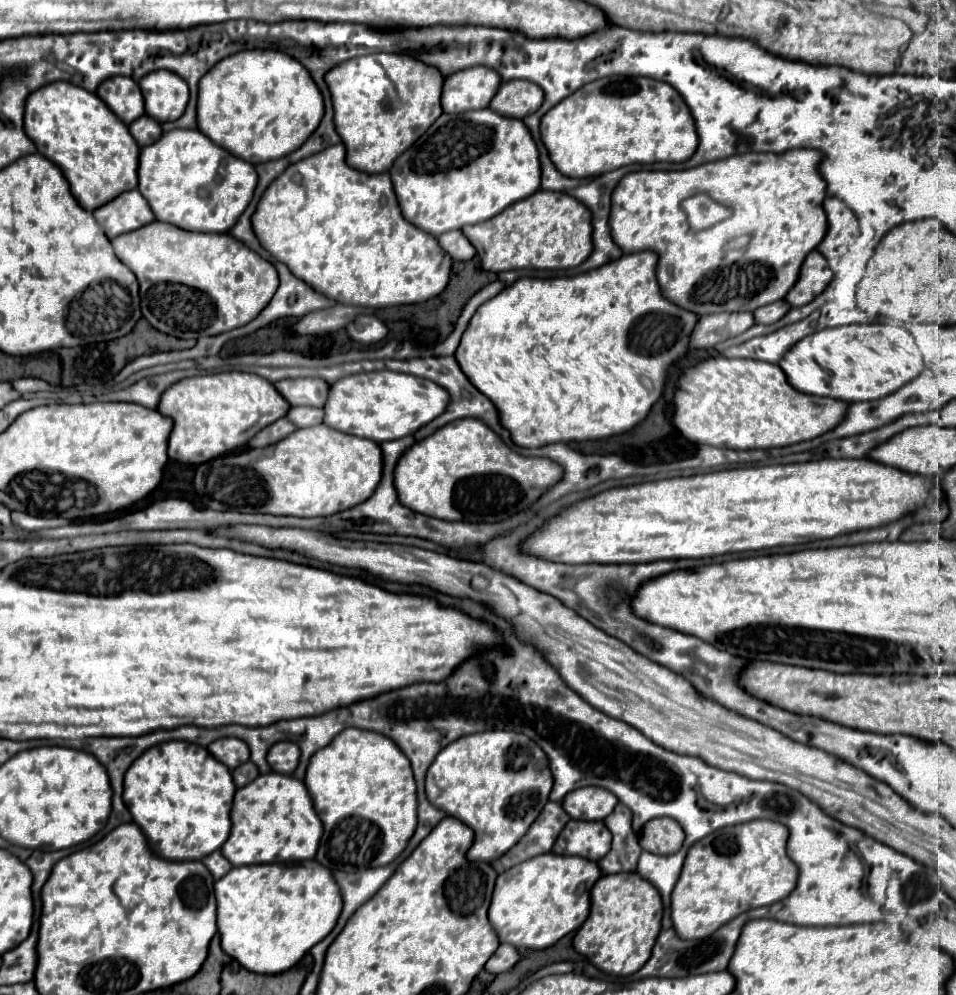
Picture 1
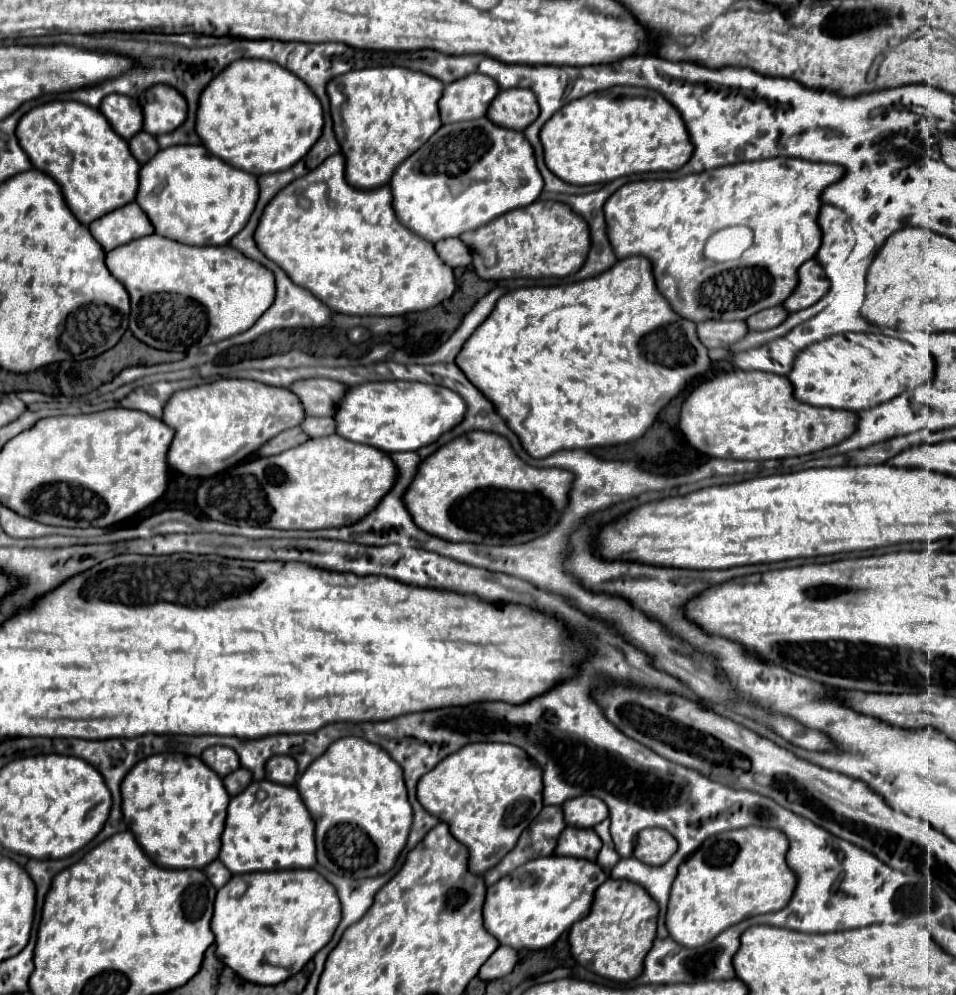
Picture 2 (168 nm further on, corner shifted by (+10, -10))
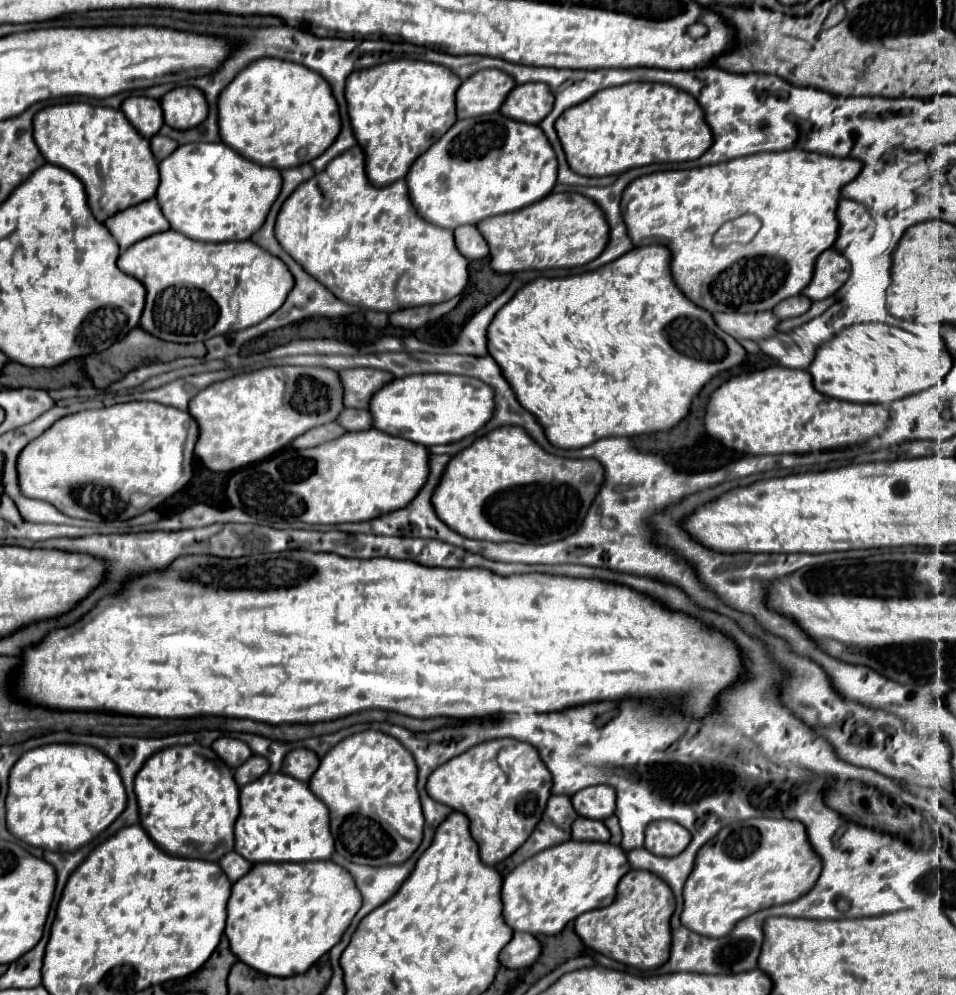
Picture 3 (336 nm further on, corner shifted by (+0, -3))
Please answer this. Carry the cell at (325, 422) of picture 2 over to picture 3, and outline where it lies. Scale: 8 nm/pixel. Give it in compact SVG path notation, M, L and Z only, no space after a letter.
M346 409L338 417L338 423L346 431L366 431L372 427L372 413L366 409Z

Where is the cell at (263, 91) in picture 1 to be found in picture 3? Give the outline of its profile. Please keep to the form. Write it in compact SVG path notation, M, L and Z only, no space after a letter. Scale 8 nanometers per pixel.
M258 59L242 69L220 93L218 125L222 141L246 159L274 169L310 163L340 133L338 103L316 71L280 59Z

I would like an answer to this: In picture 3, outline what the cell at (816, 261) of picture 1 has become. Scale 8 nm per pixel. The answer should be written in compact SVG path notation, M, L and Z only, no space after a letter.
M826 249L816 261L814 277L810 285L802 291L812 301L820 301L824 297L834 295L850 275L850 261L836 249Z

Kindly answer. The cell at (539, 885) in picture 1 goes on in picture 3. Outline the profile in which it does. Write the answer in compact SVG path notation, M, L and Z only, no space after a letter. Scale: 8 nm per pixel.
M566 841L520 863L502 887L504 919L514 931L532 935L558 935L578 915L608 907L616 897L618 881L630 871L620 845L600 841Z

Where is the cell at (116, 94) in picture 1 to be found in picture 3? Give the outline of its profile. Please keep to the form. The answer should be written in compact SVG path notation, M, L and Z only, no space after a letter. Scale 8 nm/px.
M128 97L122 103L122 113L128 117L134 129L146 139L154 137L164 125L160 101L150 97Z

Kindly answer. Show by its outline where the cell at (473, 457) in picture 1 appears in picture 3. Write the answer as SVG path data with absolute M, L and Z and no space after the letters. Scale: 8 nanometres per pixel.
M498 427L450 459L432 505L450 529L468 539L544 545L582 525L602 483L600 461L550 455L522 427Z

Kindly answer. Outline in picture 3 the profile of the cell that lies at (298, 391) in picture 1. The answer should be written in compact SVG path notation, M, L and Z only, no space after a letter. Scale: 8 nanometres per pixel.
M346 369L340 371L342 383L346 383L346 407L368 409L374 391L394 379L392 373L380 369Z

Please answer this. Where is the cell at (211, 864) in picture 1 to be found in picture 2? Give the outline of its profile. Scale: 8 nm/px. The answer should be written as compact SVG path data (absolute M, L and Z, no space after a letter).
M220 860L210 862L210 864L204 868L204 874L208 876L208 880L212 882L212 886L214 886L214 888L222 888L222 886L230 880L230 876L232 876Z

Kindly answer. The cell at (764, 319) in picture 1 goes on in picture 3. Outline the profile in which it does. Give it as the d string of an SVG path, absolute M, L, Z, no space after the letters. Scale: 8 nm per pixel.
M794 295L782 303L778 303L778 307L774 307L774 315L778 315L778 319L790 319L790 317L798 317L804 315L810 309L812 301L806 295Z

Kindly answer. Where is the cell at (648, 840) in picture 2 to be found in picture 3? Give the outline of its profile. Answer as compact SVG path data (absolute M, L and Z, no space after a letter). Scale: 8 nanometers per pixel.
M654 821L646 827L646 843L644 847L650 853L662 855L662 857L672 857L680 855L688 843L690 843L690 833L676 821Z

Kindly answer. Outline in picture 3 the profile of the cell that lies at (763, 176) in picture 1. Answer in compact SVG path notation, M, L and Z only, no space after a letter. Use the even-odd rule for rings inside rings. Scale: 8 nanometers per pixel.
M804 149L754 153L748 157L684 171L660 171L638 177L624 189L622 217L636 247L666 245L672 251L674 281L698 307L710 313L768 311L780 301L802 293L802 289L810 283L818 255L830 249L838 237L836 207L840 201L840 191L860 171L862 163L858 159L828 157ZM744 213L752 213L762 221L758 237L746 245L734 243L726 245L726 249L716 247L712 237L722 223Z

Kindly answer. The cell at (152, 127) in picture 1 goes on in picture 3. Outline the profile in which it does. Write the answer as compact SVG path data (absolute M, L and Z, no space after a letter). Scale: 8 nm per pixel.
M154 135L154 139L150 139L150 145L152 145L152 153L154 153L156 161L162 161L178 147L178 141L164 137L164 135Z

